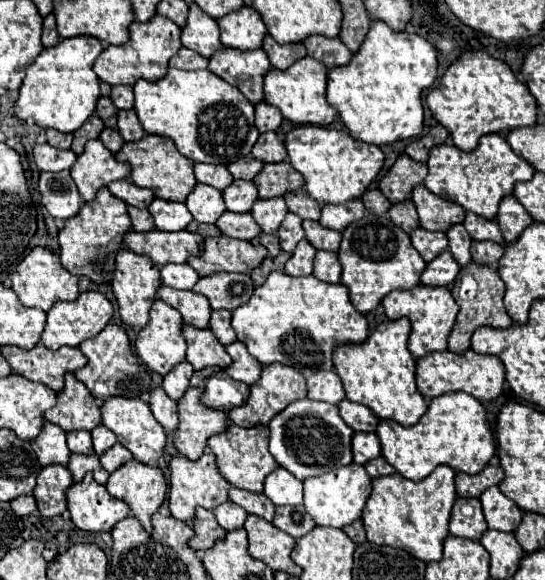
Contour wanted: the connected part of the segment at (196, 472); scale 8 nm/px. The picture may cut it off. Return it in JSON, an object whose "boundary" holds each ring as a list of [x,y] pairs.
{"boundary":[[[204,453],[196,461],[186,459],[184,455],[172,457],[172,461],[170,461],[170,493],[168,493],[168,507],[170,507],[172,517],[176,517],[180,521],[190,521],[194,517],[196,507],[214,509],[214,507],[222,505],[224,501],[228,501],[228,489],[230,489],[230,483],[226,479],[222,479],[222,475],[218,473],[212,453]]]}

